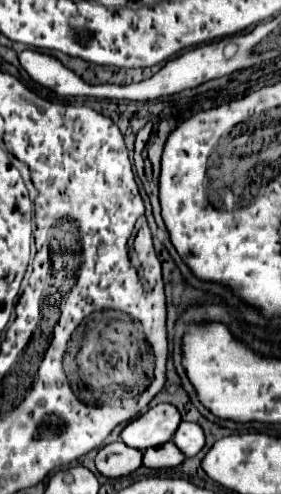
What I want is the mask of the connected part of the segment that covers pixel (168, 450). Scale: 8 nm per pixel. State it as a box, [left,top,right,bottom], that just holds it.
[144,441,184,469]

